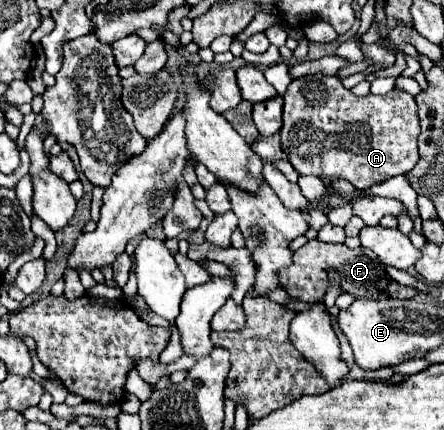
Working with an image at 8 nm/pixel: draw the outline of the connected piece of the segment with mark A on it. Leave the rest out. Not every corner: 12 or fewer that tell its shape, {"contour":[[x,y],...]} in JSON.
{"contour":[[296,78],[280,142],[300,176],[366,190],[418,162],[404,90]]}

